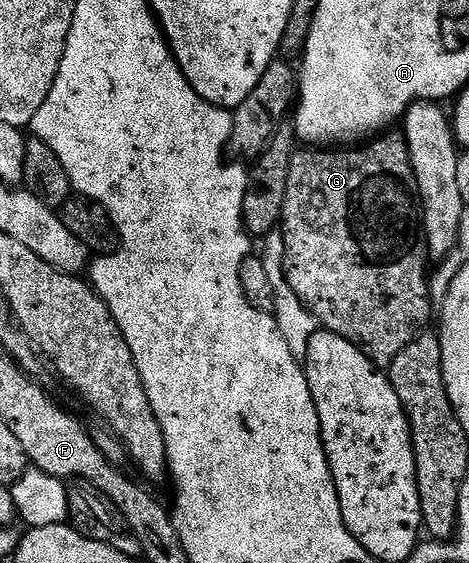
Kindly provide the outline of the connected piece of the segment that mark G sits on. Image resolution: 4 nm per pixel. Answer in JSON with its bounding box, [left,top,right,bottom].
[279,135,431,363]

